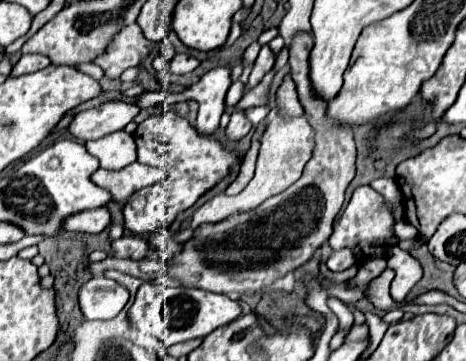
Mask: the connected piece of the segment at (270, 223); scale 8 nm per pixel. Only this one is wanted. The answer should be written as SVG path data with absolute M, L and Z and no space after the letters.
M304 33L294 39L290 49L290 75L296 83L296 91L308 121L316 131L312 159L304 167L302 177L288 191L270 199L268 209L262 205L252 213L252 219L244 219L242 235L238 235L236 219L224 225L202 225L196 229L194 239L184 243L184 249L174 257L174 277L180 279L184 287L198 287L212 293L260 289L288 271L304 265L312 253L324 241L328 241L334 217L344 203L344 191L356 173L356 147L352 129L336 119L326 117L328 103L324 99L320 101L320 97L316 97L312 91L312 81L308 79L308 57L312 45L312 35Z

